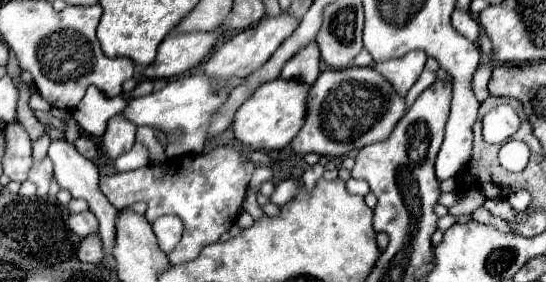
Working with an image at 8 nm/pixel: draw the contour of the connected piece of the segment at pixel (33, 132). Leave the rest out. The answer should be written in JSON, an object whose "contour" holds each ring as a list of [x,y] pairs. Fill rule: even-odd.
{"contour":[[[26,85],[20,87],[20,103],[18,103],[18,123],[28,131],[30,139],[36,141],[44,135],[44,125],[34,117],[32,109],[28,107],[28,99],[30,99],[30,89]]]}

